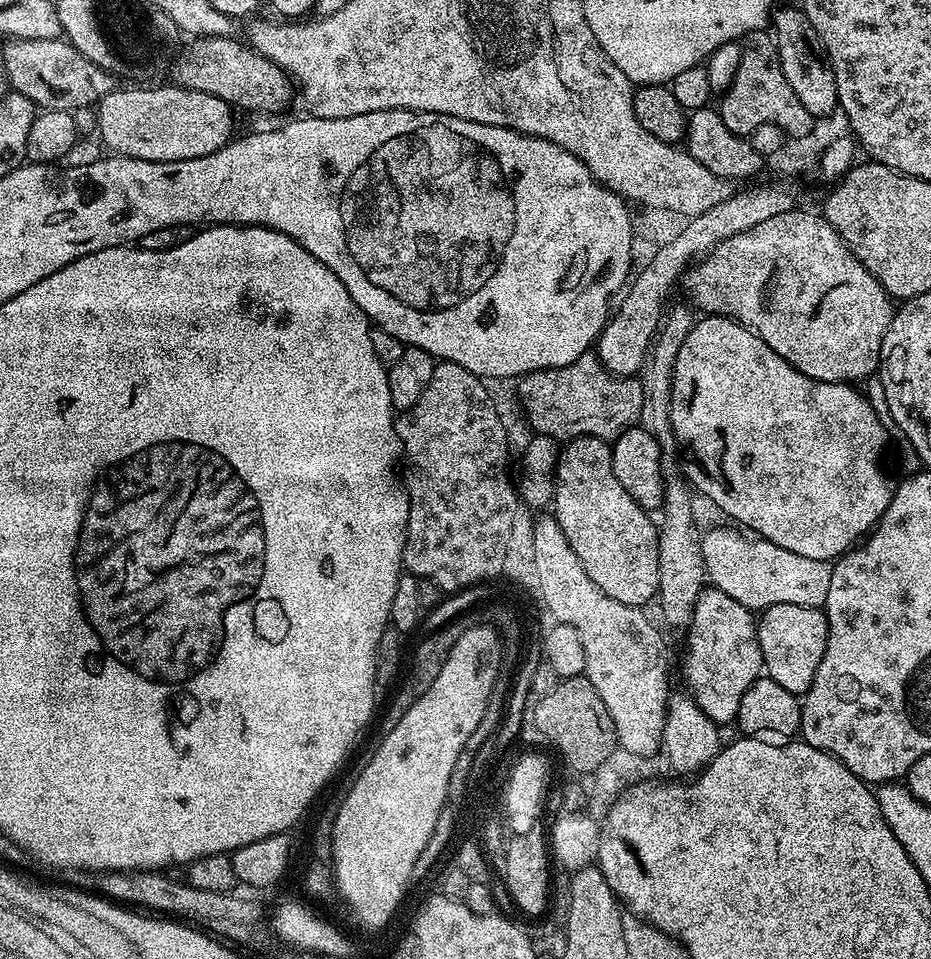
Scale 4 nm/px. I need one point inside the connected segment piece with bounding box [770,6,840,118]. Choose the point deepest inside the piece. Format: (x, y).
(802, 57)

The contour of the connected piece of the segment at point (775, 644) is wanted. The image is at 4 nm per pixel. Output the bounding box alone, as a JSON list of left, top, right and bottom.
[756,605,827,698]

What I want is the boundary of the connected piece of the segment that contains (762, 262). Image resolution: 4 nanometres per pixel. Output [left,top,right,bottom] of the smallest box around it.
[682,211,894,384]

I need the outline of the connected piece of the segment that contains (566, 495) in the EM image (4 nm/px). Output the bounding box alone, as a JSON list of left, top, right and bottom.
[554,436,659,608]

